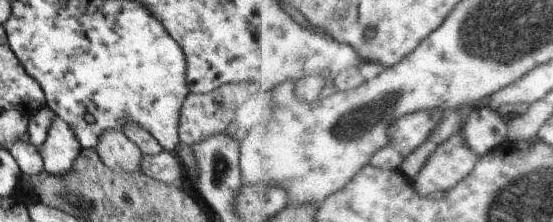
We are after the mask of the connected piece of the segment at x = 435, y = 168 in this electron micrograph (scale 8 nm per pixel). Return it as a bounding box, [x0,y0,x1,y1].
[414,127,480,196]

